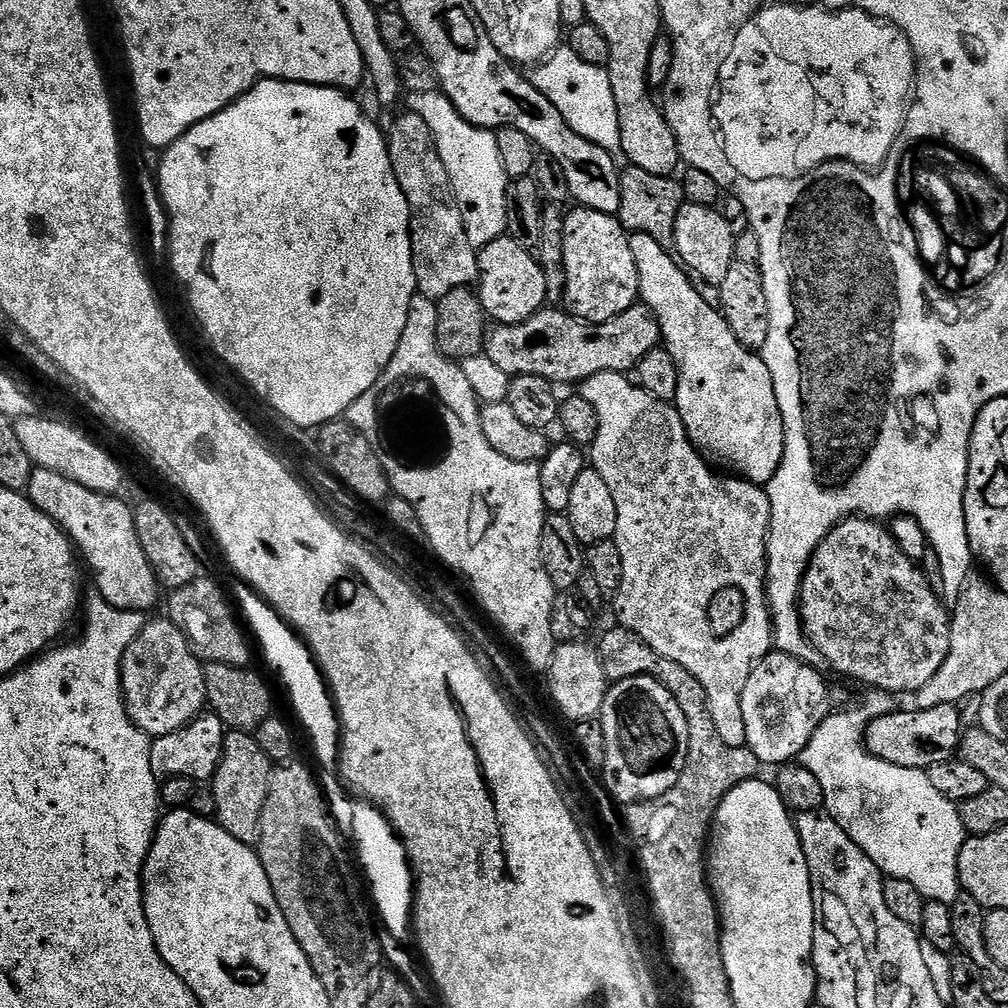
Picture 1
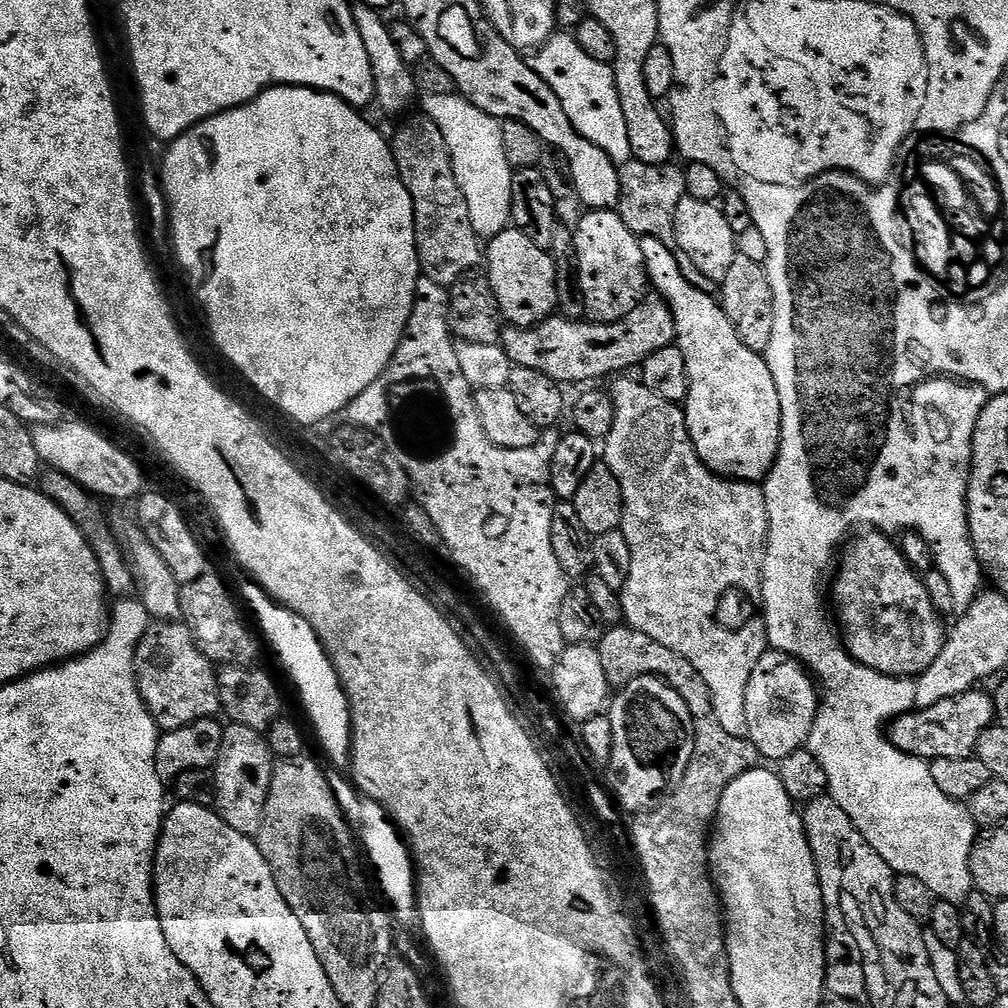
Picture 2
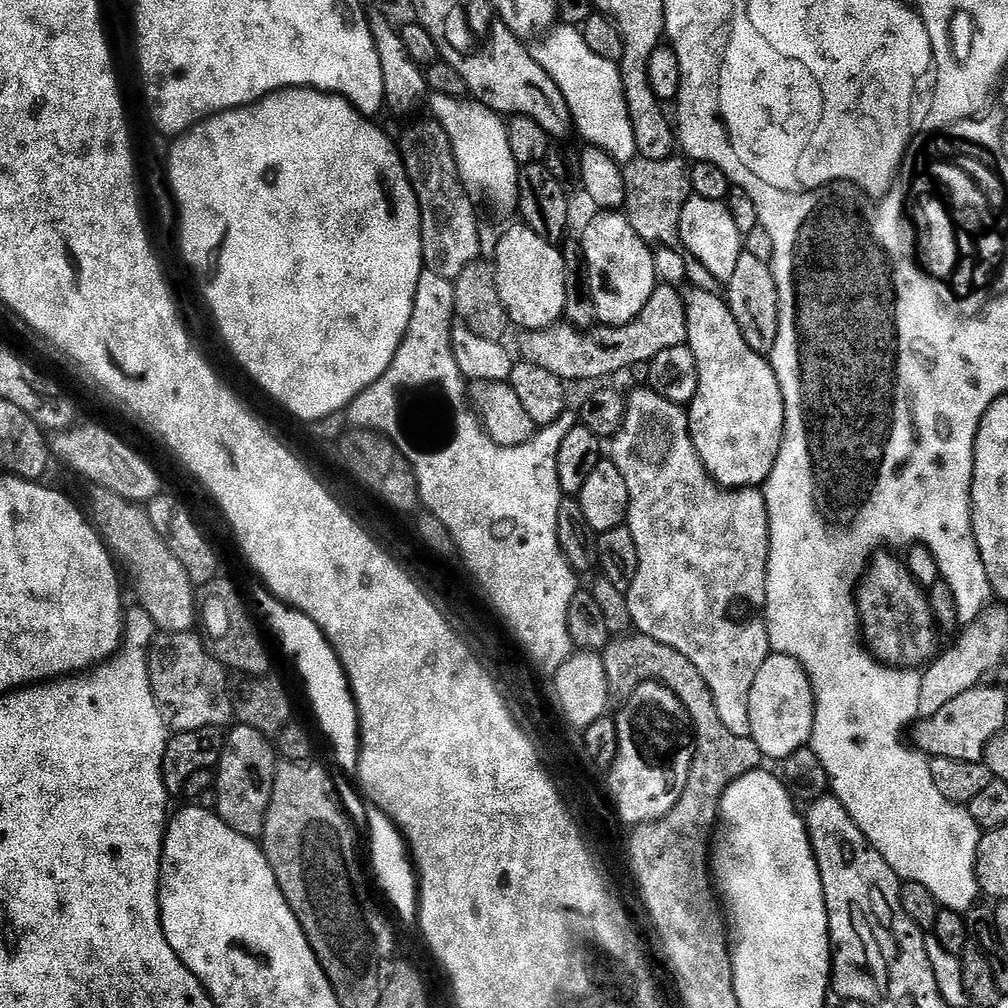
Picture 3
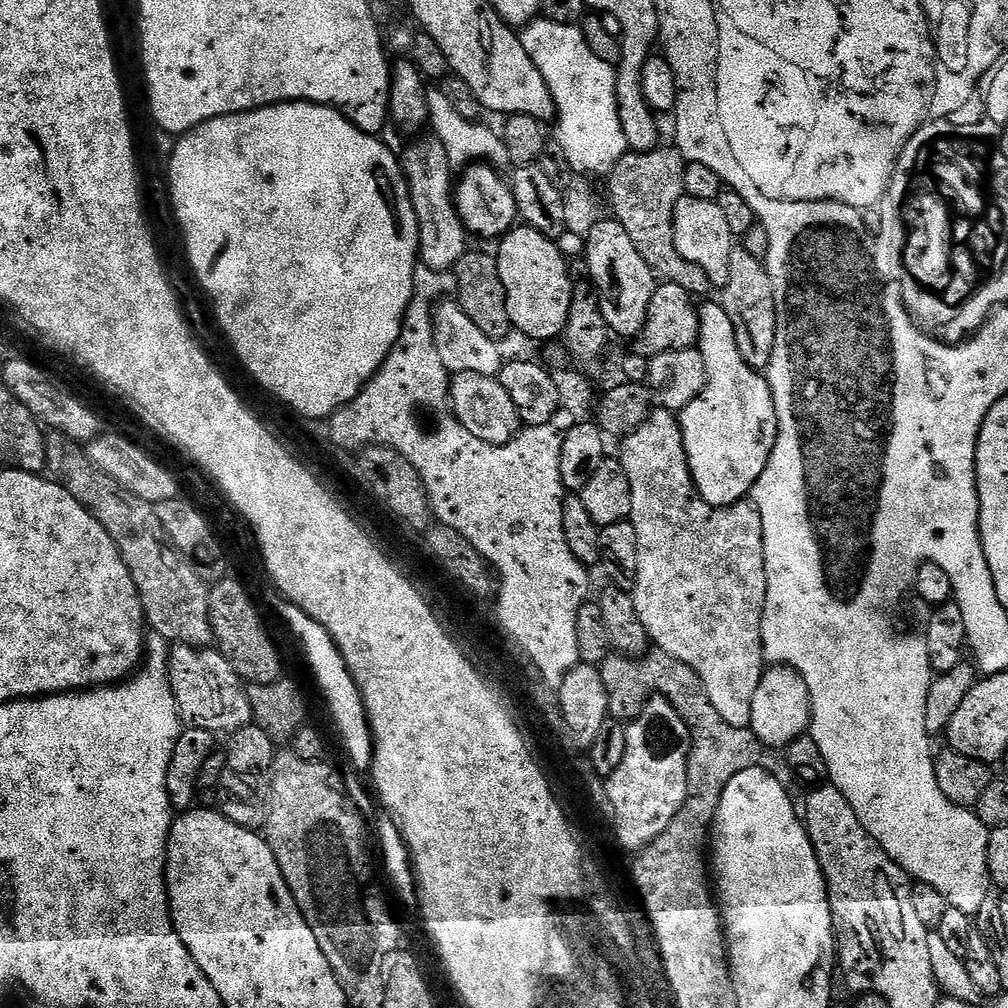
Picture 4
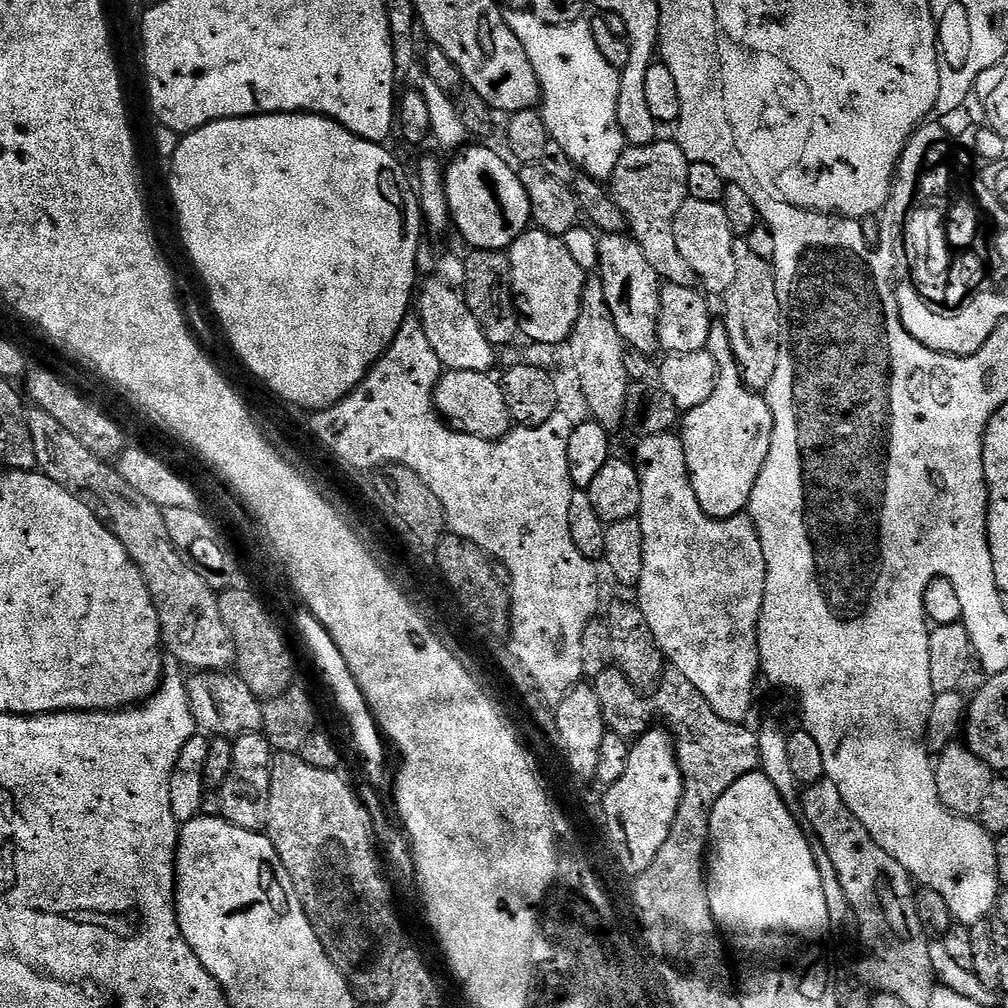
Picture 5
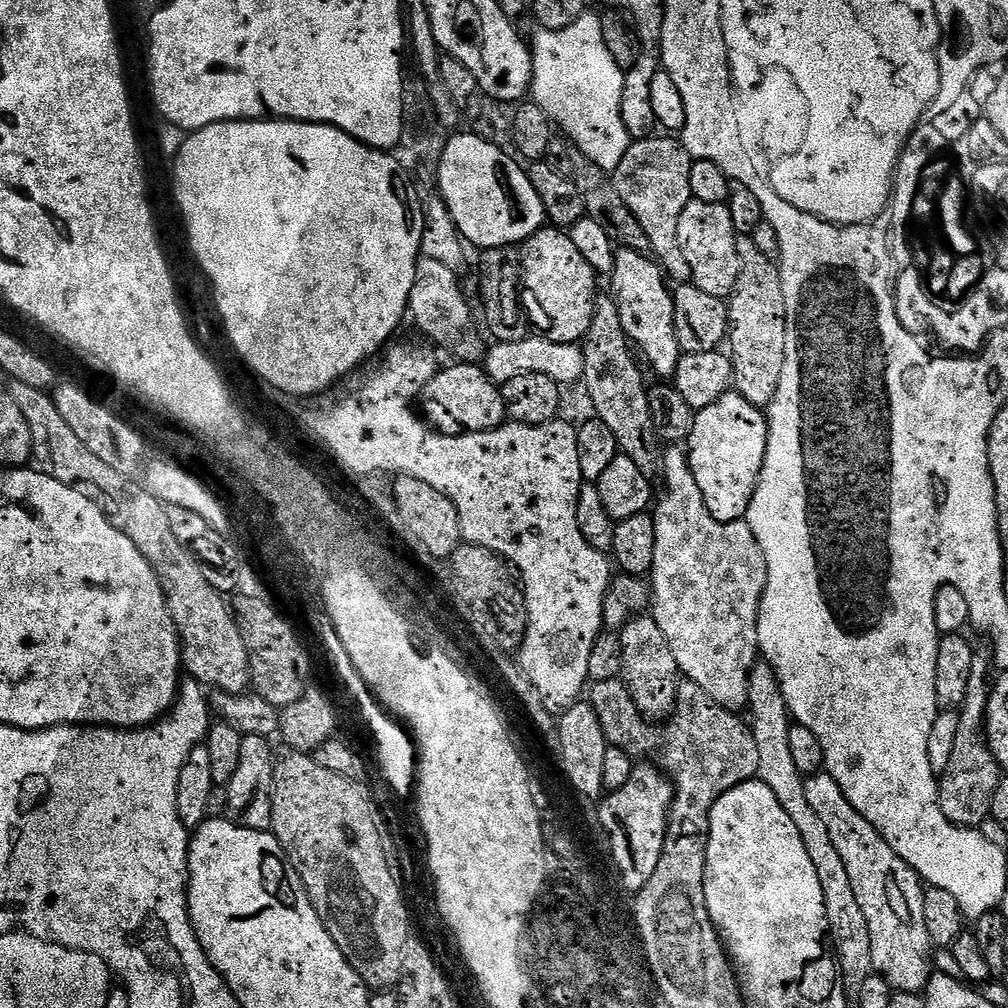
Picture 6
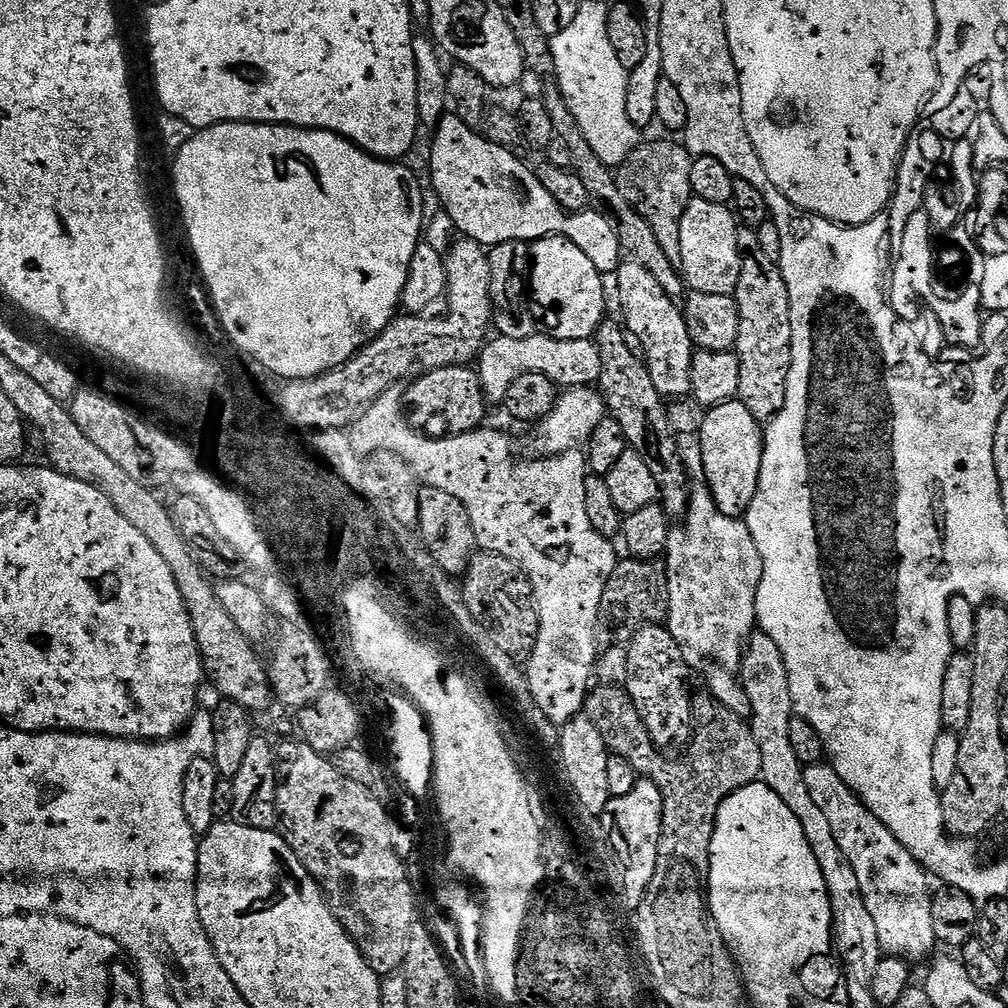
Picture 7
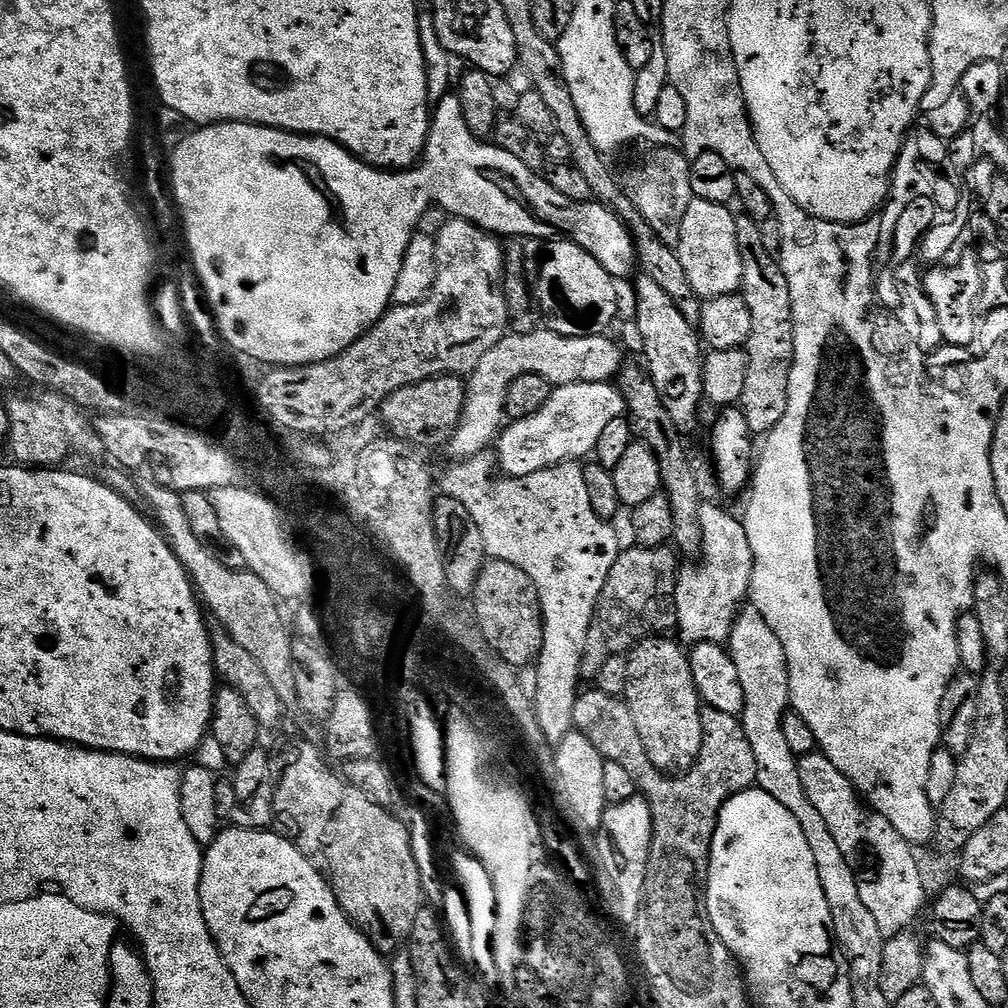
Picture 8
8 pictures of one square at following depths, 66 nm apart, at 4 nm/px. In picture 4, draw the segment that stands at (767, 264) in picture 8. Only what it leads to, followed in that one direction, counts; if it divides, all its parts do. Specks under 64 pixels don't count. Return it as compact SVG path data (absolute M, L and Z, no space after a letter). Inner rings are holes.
M743 246L733 247L730 254L730 282L722 289L722 303L730 322L734 322L734 334L738 338L738 350L749 366L757 370L767 369L774 354L778 314L776 295L765 261L754 258Z

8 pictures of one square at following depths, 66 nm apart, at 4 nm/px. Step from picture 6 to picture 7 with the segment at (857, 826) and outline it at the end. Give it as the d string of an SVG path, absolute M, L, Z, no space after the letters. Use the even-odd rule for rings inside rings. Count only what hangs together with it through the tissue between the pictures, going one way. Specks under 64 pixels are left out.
M831 763L807 765L804 768L804 781L814 806L822 810L826 822L830 822L830 830L834 830L834 842L838 842L838 850L842 850L846 862L854 870L860 897L874 922L874 930L878 932L881 953L901 962L927 961L933 955L932 948L937 947L937 942L934 926L930 922L932 897L928 888L929 877L920 863L845 786Z

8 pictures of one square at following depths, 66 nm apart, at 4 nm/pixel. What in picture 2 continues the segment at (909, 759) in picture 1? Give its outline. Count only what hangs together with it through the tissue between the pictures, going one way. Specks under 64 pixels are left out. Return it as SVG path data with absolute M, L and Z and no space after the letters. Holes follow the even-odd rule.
M984 690L963 692L961 696L943 700L938 706L913 710L897 717L890 724L890 743L907 756L917 756L918 759L929 762L973 759L982 734L993 727L996 720L993 697L980 691Z

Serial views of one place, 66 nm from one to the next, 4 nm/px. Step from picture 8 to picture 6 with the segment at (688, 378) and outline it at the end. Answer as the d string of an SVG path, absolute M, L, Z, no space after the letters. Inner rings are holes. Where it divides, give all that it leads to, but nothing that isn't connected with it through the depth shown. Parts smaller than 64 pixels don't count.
M620 248L612 262L610 279L610 295L616 301L618 318L622 318L622 330L627 334L629 341L635 345L638 352L640 347L639 355L648 359L649 366L660 378L675 377L682 353L674 330L672 292L667 288L669 285L660 265L632 248Z

